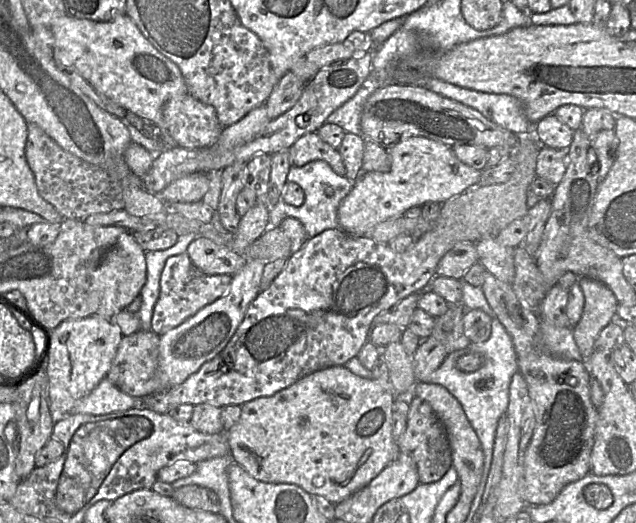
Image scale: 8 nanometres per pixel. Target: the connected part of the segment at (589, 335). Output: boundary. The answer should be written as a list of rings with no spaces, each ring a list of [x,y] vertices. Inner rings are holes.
[[[581,277],[578,282],[584,295],[584,307],[572,333],[587,366],[598,334],[611,321],[617,320],[619,303],[604,283],[590,277]]]

